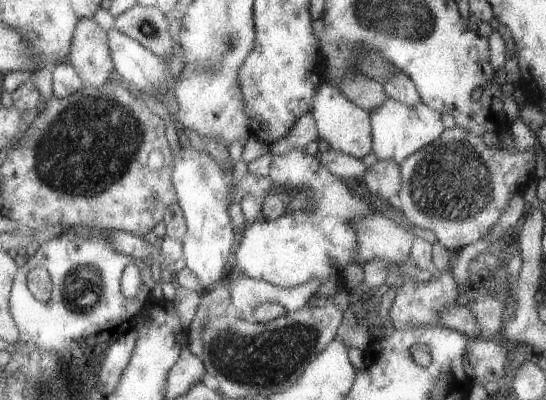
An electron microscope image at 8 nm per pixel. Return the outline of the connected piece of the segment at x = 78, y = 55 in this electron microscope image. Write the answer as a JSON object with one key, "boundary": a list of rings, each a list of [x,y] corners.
{"boundary":[[[91,18],[78,20],[78,23],[74,26],[67,53],[67,62],[69,62],[75,74],[80,78],[83,87],[98,87],[111,80],[109,76],[113,70],[113,65],[110,50],[106,43],[106,32],[100,26],[97,26]]]}

